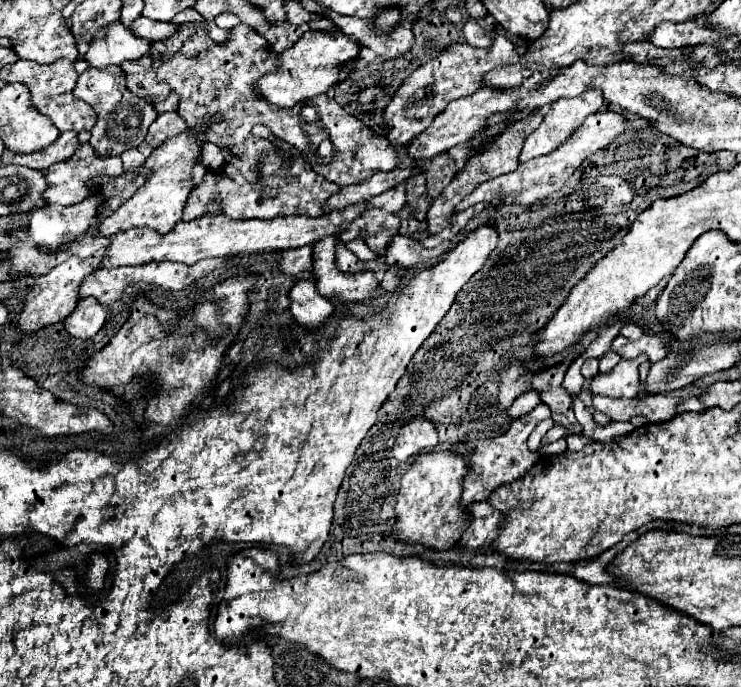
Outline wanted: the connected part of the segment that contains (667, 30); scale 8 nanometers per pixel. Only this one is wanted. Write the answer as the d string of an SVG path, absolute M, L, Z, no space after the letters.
M698 21L660 23L652 35L652 43L656 47L672 49L672 47L684 47L694 43L718 43L718 35L714 35L714 31L700 25Z

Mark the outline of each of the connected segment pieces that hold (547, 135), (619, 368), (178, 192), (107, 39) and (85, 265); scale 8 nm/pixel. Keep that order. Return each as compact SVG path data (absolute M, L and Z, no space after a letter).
M590 89L574 99L558 99L550 105L540 127L526 137L518 163L552 153L584 123L588 115L598 111L602 103L604 99L598 89Z
M622 359L612 371L598 373L590 383L592 395L606 395L606 397L620 397L620 399L634 399L640 389L638 379L638 359Z
M190 129L188 135L176 135L166 143L162 143L162 147L158 147L140 167L140 175L146 177L146 183L116 211L102 209L98 213L98 225L96 225L98 235L112 237L118 231L128 231L136 227L150 227L158 233L168 233L174 227L174 223L182 219L182 209L194 187L190 179L190 167L198 163L200 143L202 141L198 141L194 129Z
M118 21L98 31L98 39L92 43L84 59L90 63L90 67L106 69L108 65L122 65L124 61L140 59L144 53L148 53L148 49L148 39L136 37Z
M96 251L92 257L88 259L80 259L80 257L70 257L66 259L64 263L56 265L54 269L50 269L46 275L40 275L32 281L32 287L26 295L26 301L24 301L24 309L18 317L18 327L24 331L24 333L30 333L30 331L36 331L38 327L44 327L44 325L50 325L50 323L58 323L62 321L64 317L68 317L76 303L78 303L78 287L80 283L86 279L86 275L94 273L100 269L100 263L104 259L104 251Z

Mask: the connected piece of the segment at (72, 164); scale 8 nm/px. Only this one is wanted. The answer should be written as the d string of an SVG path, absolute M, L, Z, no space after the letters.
M86 143L86 145L78 147L78 151L74 151L74 155L70 159L54 163L54 167L46 169L46 183L48 183L46 199L56 205L80 203L82 199L86 199L92 193L92 189L88 187L88 181L94 181L96 177L118 177L122 173L124 173L124 169L122 169L120 157L102 157L94 151L94 147L90 143Z

